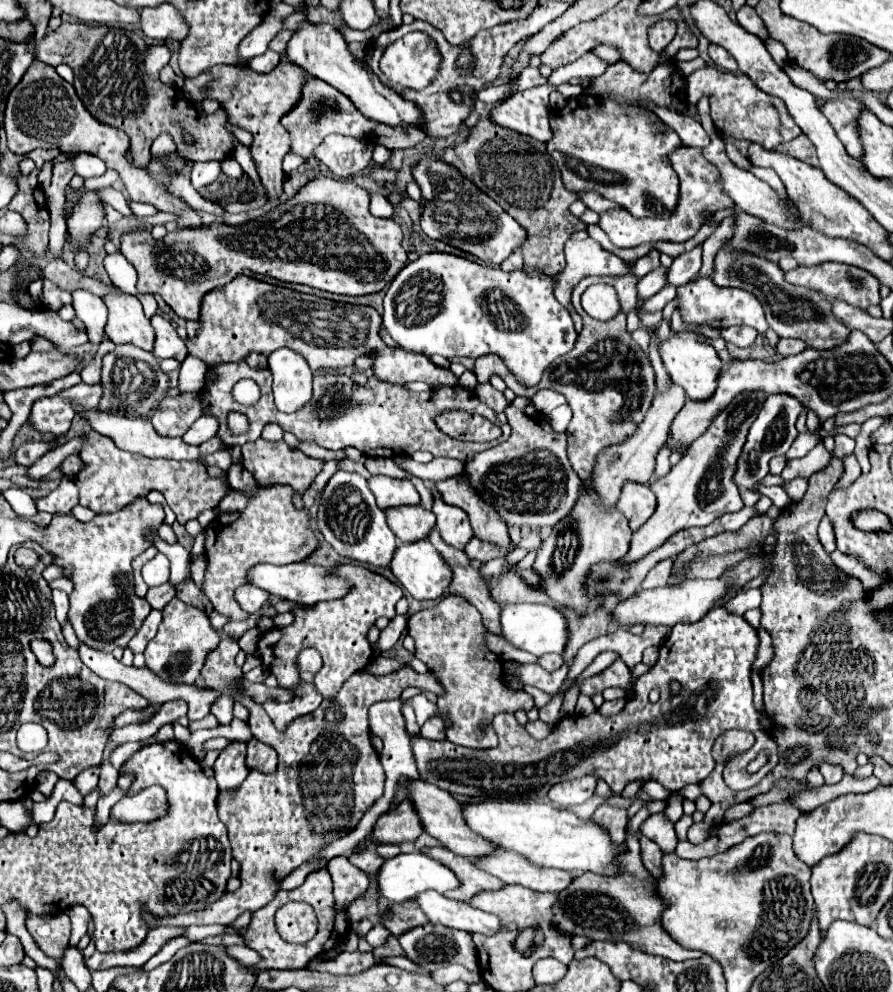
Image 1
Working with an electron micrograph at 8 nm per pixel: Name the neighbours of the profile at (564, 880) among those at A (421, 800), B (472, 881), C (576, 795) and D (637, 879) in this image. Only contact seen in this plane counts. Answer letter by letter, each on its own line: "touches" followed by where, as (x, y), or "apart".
A: touches (485, 856)
B: touches (488, 872)
C: apart
D: touches (569, 886)

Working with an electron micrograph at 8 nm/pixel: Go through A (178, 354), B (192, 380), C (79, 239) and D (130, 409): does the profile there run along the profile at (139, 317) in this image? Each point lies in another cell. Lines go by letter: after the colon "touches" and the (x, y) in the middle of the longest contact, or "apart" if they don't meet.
A: touches (154, 332)
B: apart
C: apart
D: touches (134, 346)

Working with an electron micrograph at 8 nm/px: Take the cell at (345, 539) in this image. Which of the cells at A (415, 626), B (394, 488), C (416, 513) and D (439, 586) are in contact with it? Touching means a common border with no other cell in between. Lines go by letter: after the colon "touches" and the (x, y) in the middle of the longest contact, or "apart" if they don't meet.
A: apart
B: touches (374, 497)
C: touches (389, 527)
D: touches (393, 556)

